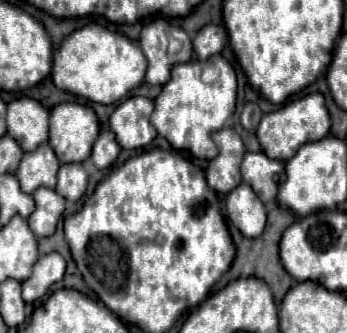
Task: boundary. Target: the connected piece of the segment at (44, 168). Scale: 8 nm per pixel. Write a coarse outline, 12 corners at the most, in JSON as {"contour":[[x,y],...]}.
{"contour":[[50,145],[24,153],[18,181],[24,193],[56,187],[60,161]]}

